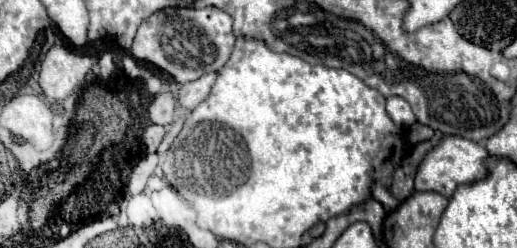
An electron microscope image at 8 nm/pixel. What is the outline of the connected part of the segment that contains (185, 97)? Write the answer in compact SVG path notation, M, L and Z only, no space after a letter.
M216 73L202 75L202 77L196 79L196 81L184 83L184 85L180 87L180 91L178 91L178 103L180 103L180 107L192 111L198 103L202 103L202 99L206 99L206 95L210 93L210 87L214 85L214 75L216 75Z

